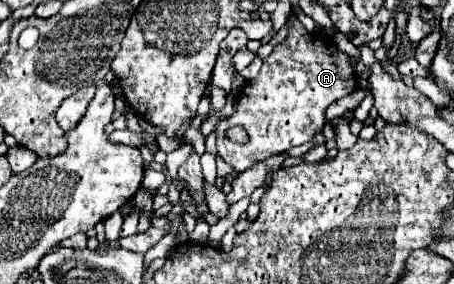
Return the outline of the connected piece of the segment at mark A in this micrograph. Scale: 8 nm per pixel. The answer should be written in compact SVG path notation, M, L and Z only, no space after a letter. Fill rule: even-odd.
M294 20L286 42L274 46L272 54L268 58L264 58L264 64L262 64L262 70L258 72L258 76L254 80L246 82L244 92L238 98L236 114L232 118L218 122L218 126L216 126L218 154L222 156L222 160L226 164L230 164L234 168L234 172L240 174L240 172L248 170L250 166L254 166L256 162L266 160L268 156L274 156L278 152L292 148L292 146L304 144L304 142L312 140L312 136L318 130L322 130L322 126L326 124L324 110L332 102L352 94L354 90L356 90L356 76L354 76L352 68L348 66L348 56L344 52L340 52L334 44L330 44L322 34L310 34L310 32L306 32L306 28L298 20ZM228 124L246 124L246 132L250 136L250 142L248 144L230 142L226 138Z

